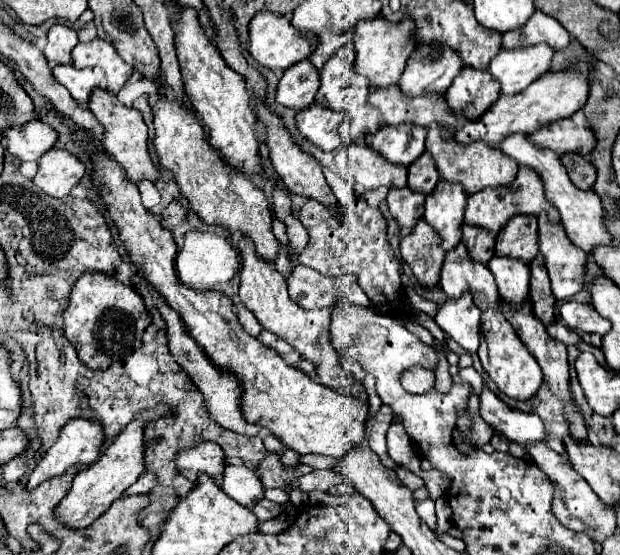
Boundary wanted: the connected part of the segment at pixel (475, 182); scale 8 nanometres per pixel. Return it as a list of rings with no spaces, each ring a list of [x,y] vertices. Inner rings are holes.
[[[433,124],[427,132],[427,140],[425,140],[425,150],[431,154],[435,168],[439,172],[439,180],[443,182],[457,182],[463,186],[463,190],[471,196],[483,188],[493,188],[493,186],[507,186],[515,180],[517,176],[517,166],[515,162],[503,154],[501,150],[491,148],[485,142],[475,142],[469,146],[461,146],[455,140],[443,140],[439,136],[439,126]]]

